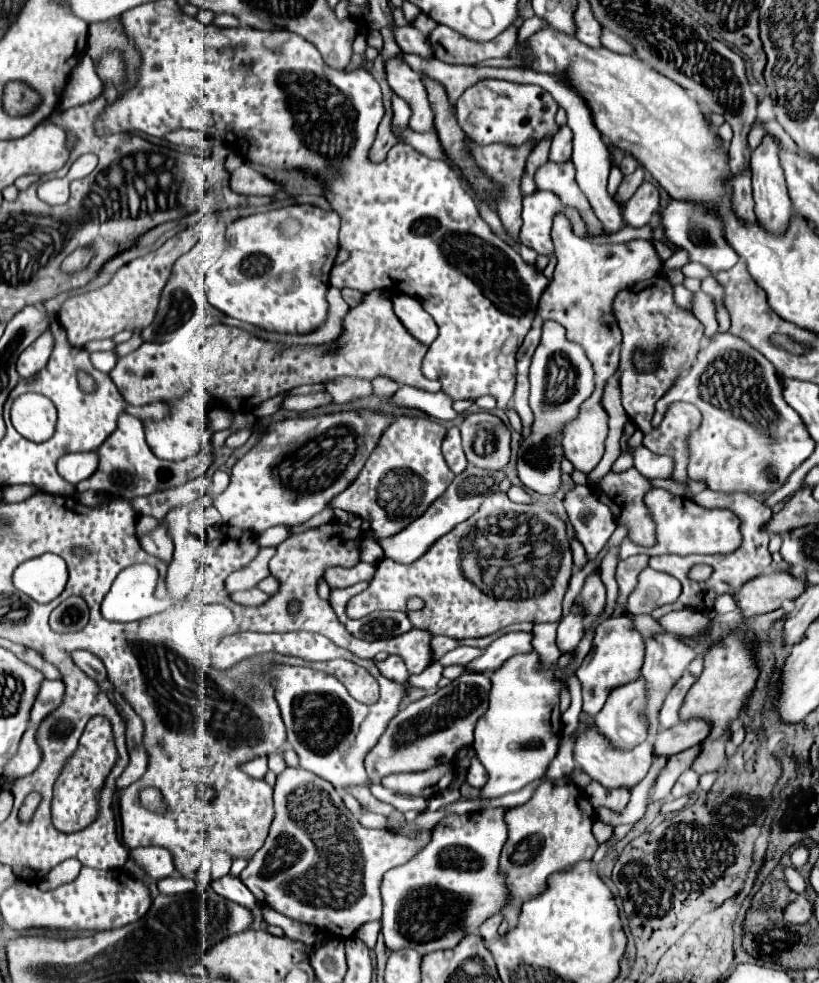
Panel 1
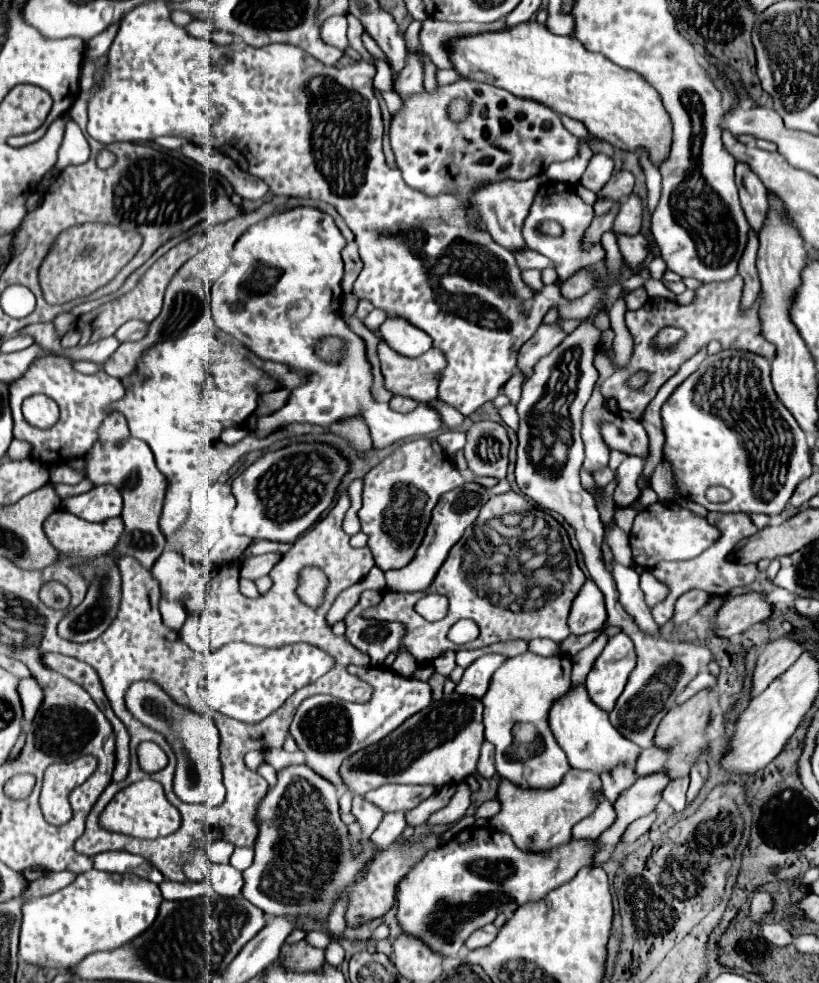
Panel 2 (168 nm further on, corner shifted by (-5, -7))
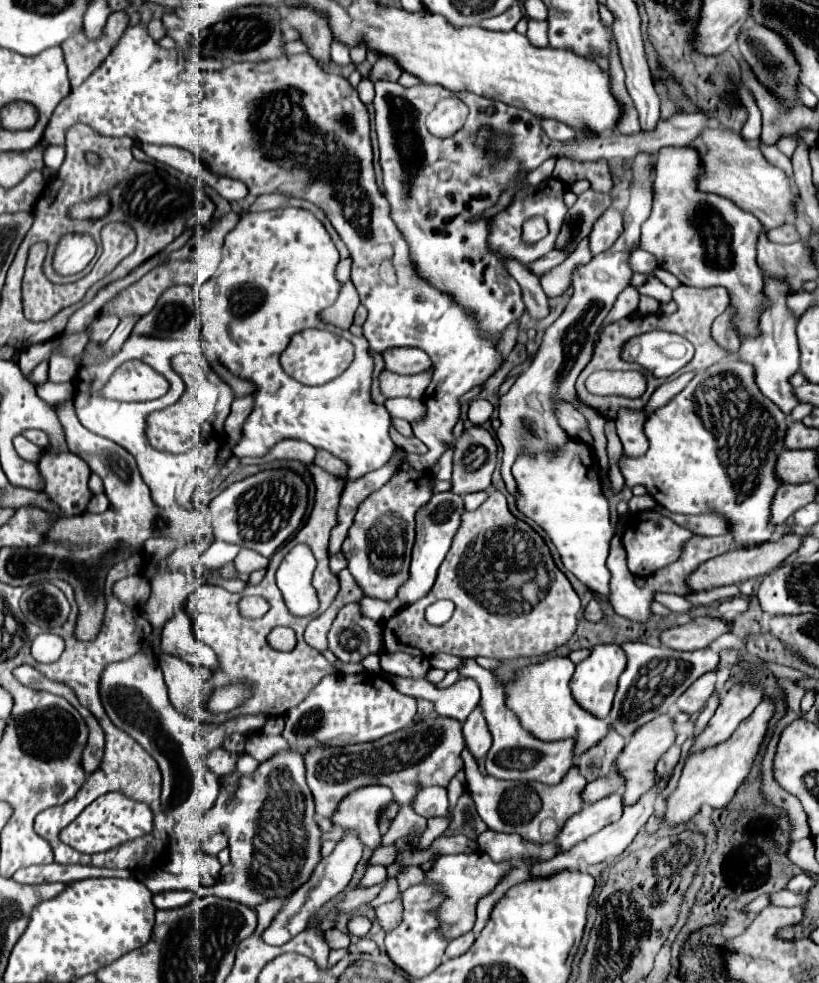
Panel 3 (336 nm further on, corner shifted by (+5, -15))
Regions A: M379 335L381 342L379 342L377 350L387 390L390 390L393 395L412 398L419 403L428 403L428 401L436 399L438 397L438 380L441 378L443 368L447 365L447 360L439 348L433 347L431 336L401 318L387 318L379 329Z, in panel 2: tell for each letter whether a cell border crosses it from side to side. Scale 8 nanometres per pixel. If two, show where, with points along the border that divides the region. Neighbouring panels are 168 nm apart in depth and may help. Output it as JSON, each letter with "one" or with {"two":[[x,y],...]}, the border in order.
{"A":{"two":[[381,341],[384,341],[394,351],[408,357],[415,357],[433,347]]}}

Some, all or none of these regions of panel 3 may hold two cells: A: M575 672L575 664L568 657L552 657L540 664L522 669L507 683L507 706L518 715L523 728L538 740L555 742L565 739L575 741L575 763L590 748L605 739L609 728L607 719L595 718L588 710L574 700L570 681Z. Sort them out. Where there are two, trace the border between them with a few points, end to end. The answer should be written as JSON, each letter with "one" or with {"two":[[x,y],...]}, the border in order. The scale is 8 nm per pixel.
{"A":"one"}

